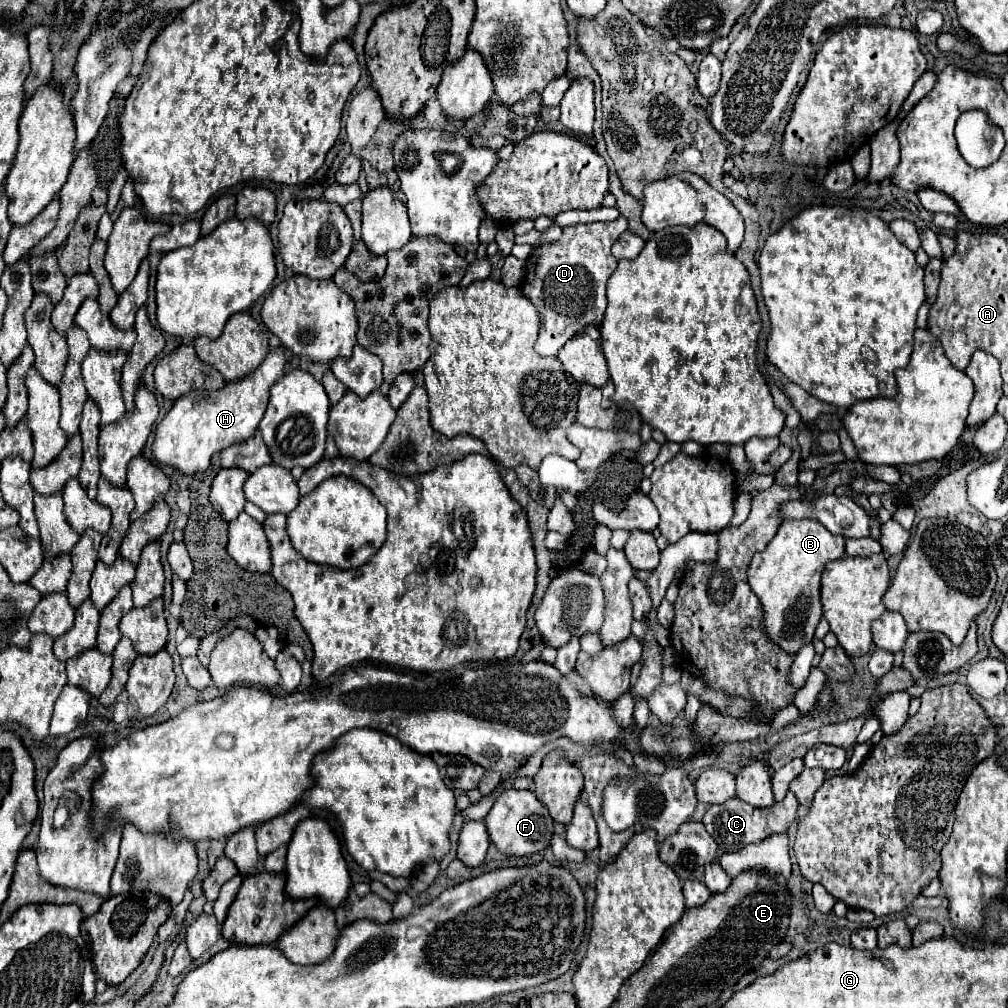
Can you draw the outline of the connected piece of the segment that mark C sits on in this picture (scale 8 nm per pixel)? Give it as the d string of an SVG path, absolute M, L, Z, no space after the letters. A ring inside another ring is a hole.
M787 792L783 802L777 802L769 808L753 808L745 802L741 802L739 798L731 798L725 804L719 806L709 806L709 810L703 816L703 824L707 828L707 832L715 838L715 842L725 850L725 852L737 852L741 848L745 848L747 844L753 842L761 842L773 834L785 834L789 830L789 826L795 820L799 802L795 798L793 792Z

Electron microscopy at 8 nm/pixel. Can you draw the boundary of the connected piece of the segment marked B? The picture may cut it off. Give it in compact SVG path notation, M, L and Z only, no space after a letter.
M803 518L781 522L775 538L767 544L767 548L753 556L749 566L749 586L757 594L763 604L767 634L787 652L797 652L801 646L813 640L813 632L821 620L821 574L827 562L839 560L845 556L845 538L831 534L819 520Z

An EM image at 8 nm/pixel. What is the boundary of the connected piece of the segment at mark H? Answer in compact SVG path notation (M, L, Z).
M279 346L277 350L269 350L263 364L247 378L241 378L237 382L227 382L227 386L219 392L191 390L191 394L185 394L179 400L175 400L173 408L165 414L165 418L157 426L155 442L151 448L153 458L159 464L171 466L187 476L205 472L209 468L209 460L213 454L233 444L241 444L243 440L249 440L255 434L259 420L263 418L267 408L269 390L283 374L283 366L285 366L285 356L283 348Z

